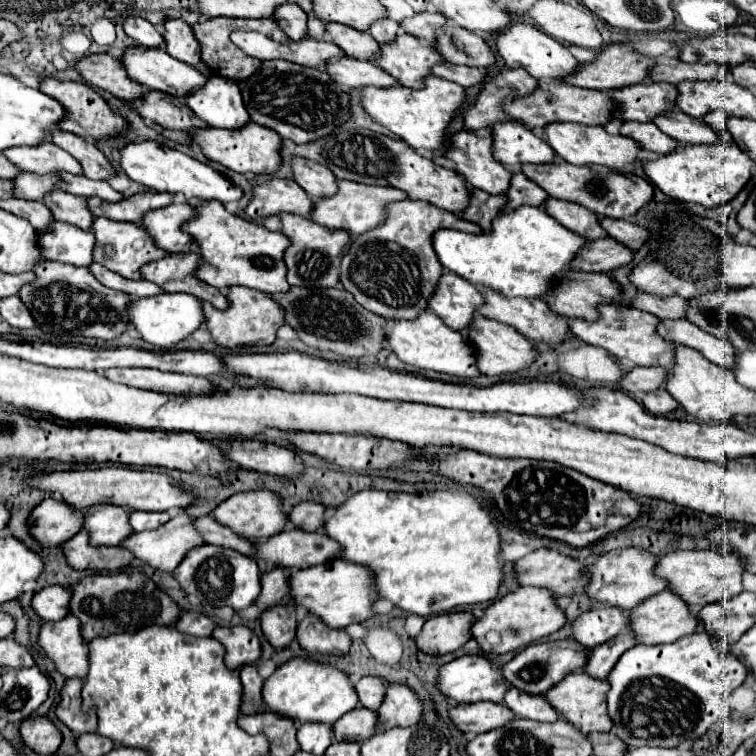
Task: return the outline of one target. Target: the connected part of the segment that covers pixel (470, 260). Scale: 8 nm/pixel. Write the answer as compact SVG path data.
M519 207L513 213L503 213L493 221L493 231L487 235L471 235L455 229L441 229L433 235L433 247L441 261L441 265L459 277L467 279L473 285L495 289L505 297L543 297L553 283L557 283L563 273L569 269L569 263L575 259L575 255L587 245L587 239L569 231L559 221L555 221L551 215L547 215L545 209L539 207Z

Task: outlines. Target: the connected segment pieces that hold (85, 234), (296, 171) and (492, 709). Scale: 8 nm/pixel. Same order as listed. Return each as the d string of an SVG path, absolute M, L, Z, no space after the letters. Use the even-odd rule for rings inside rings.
M51 223L51 227L41 233L39 245L43 249L43 257L49 261L61 261L75 267L89 267L93 263L95 235L79 227L71 227L69 223Z
M301 157L293 159L293 179L307 191L313 201L331 197L337 191L337 179L329 167Z
M479 701L471 705L463 703L463 705L455 705L449 709L449 719L453 721L453 725L471 737L483 731L503 727L513 717L515 715L507 707L491 703L491 701Z

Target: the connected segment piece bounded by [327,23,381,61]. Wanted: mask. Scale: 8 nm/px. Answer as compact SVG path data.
M327 23L329 37L351 57L361 61L375 61L379 57L379 43L371 39L369 33L355 31L353 27L343 27L341 23Z

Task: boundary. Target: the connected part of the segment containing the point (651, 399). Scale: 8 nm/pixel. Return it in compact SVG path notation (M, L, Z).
M661 389L661 393L643 393L641 395L641 403L645 405L645 409L653 415L667 415L671 411L677 409L677 401L671 399L671 395L667 395L667 391Z

